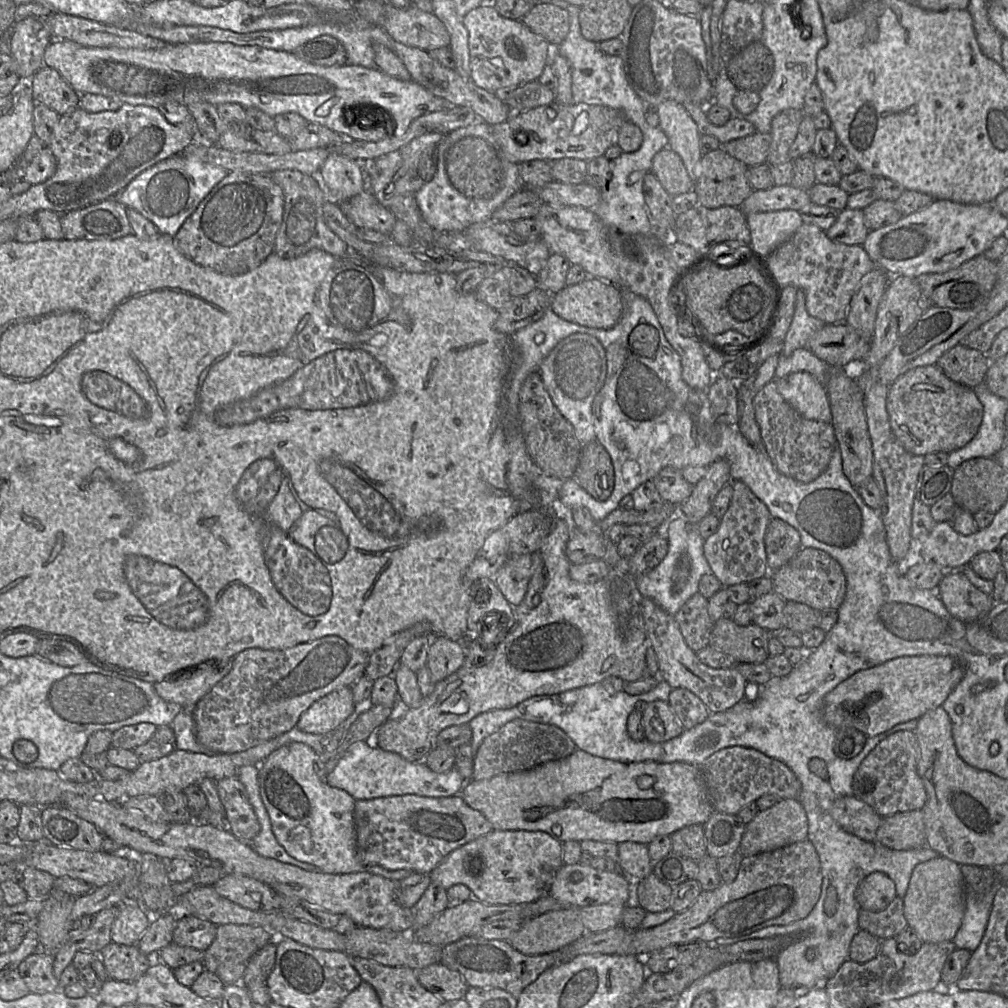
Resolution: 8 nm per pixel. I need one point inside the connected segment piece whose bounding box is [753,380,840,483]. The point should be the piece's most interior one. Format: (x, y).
(801, 449)

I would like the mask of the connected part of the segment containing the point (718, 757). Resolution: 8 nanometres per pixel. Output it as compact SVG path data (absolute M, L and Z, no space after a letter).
M723 748L708 757L700 768L714 810L724 814L737 815L744 806L765 794L798 800L802 790L800 781L787 765L753 748Z

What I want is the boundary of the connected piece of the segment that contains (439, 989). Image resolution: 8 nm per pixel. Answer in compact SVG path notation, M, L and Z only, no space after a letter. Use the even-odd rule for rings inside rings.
M436 963L416 971L419 983L444 1002L464 999L469 988L462 975L447 966Z

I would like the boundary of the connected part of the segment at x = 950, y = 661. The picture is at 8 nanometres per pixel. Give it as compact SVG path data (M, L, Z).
M951 656L898 657L860 670L838 684L823 699L823 719L832 727L853 727L873 737L942 706L964 674L964 664Z

